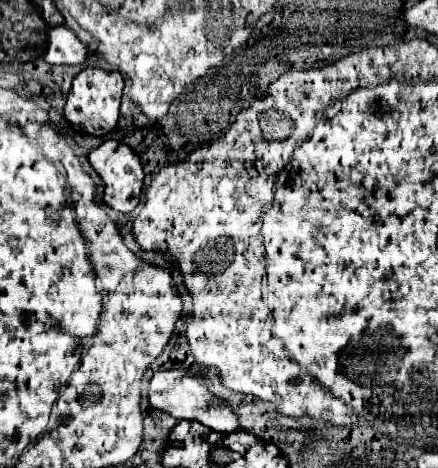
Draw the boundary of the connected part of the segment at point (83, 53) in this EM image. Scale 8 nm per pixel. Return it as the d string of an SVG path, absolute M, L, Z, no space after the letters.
M64 25L48 31L48 49L44 61L52 65L82 65L88 57L88 47Z

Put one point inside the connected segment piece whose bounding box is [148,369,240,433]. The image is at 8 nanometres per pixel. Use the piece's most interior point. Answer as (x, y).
(179, 392)

